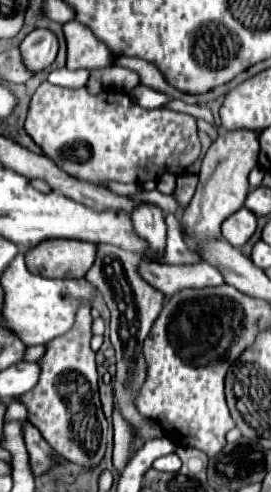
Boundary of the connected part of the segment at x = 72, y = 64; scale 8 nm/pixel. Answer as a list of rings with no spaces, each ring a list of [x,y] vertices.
[[[72,20],[64,24],[64,34],[68,42],[68,62],[66,68],[78,70],[94,70],[94,68],[106,68],[114,64],[114,54],[108,50],[108,46],[98,40],[92,30],[78,20]]]

